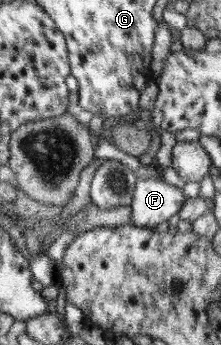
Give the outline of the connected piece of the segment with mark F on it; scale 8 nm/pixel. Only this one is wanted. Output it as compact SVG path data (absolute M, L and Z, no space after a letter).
M139 178L131 201L131 223L138 227L154 228L168 221L182 209L187 197L182 188L156 178Z

